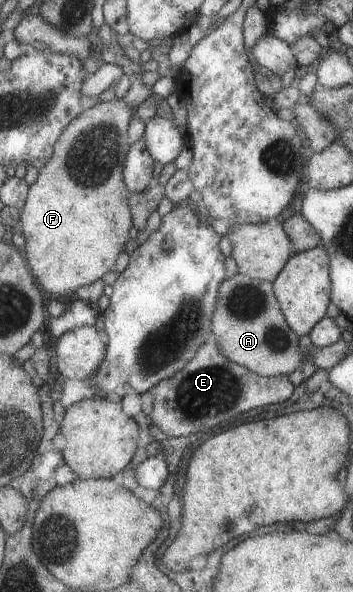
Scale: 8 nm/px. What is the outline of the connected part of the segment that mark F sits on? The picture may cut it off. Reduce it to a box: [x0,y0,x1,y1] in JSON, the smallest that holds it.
[21,98,132,301]

